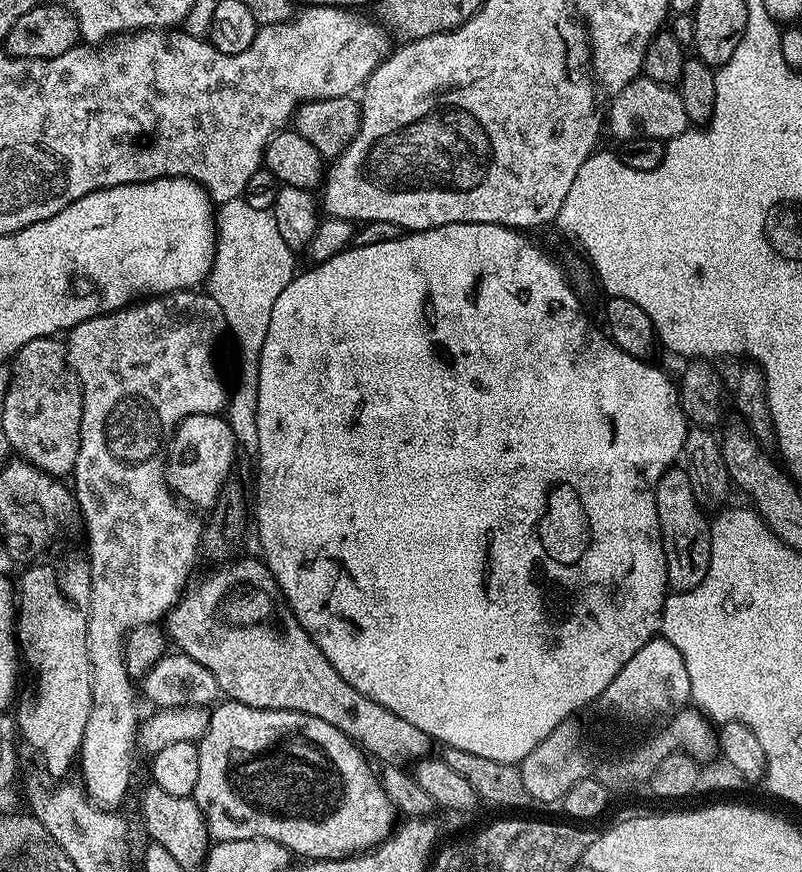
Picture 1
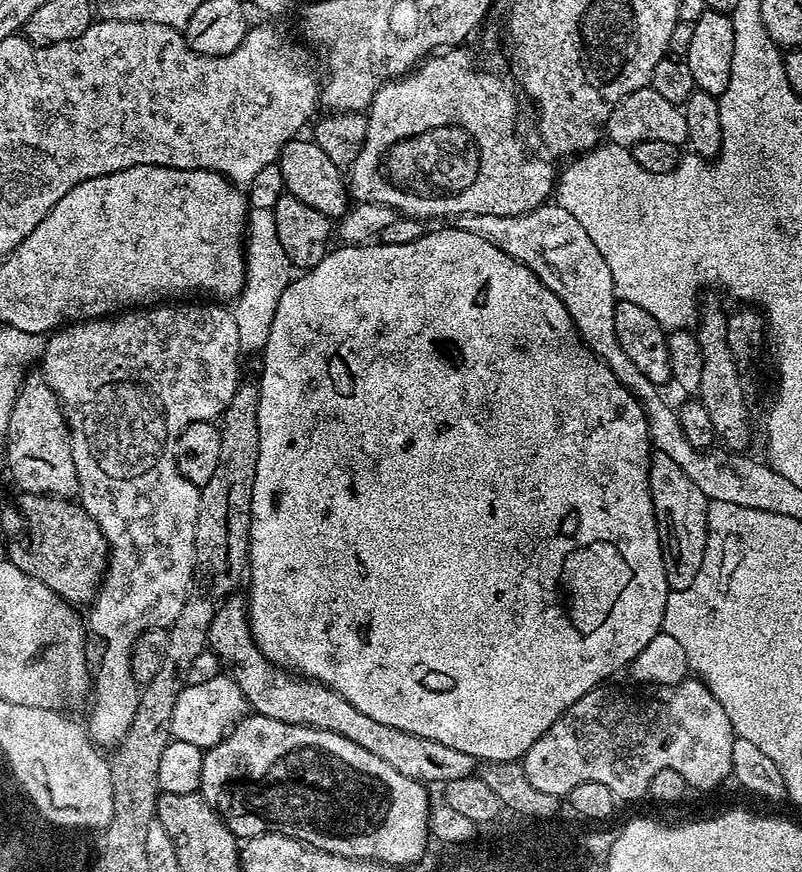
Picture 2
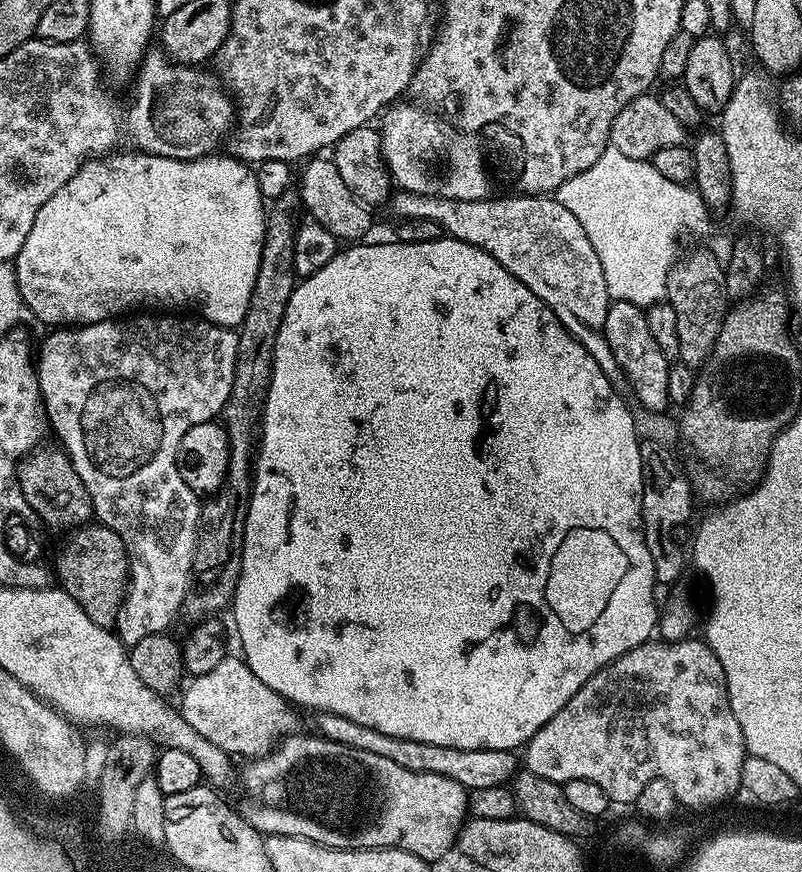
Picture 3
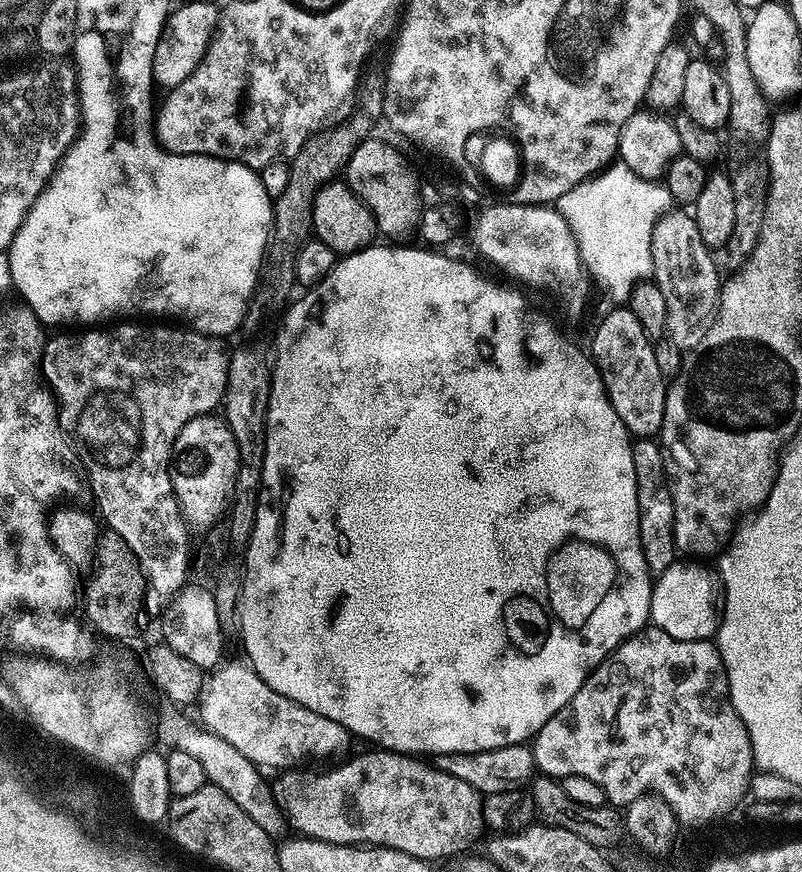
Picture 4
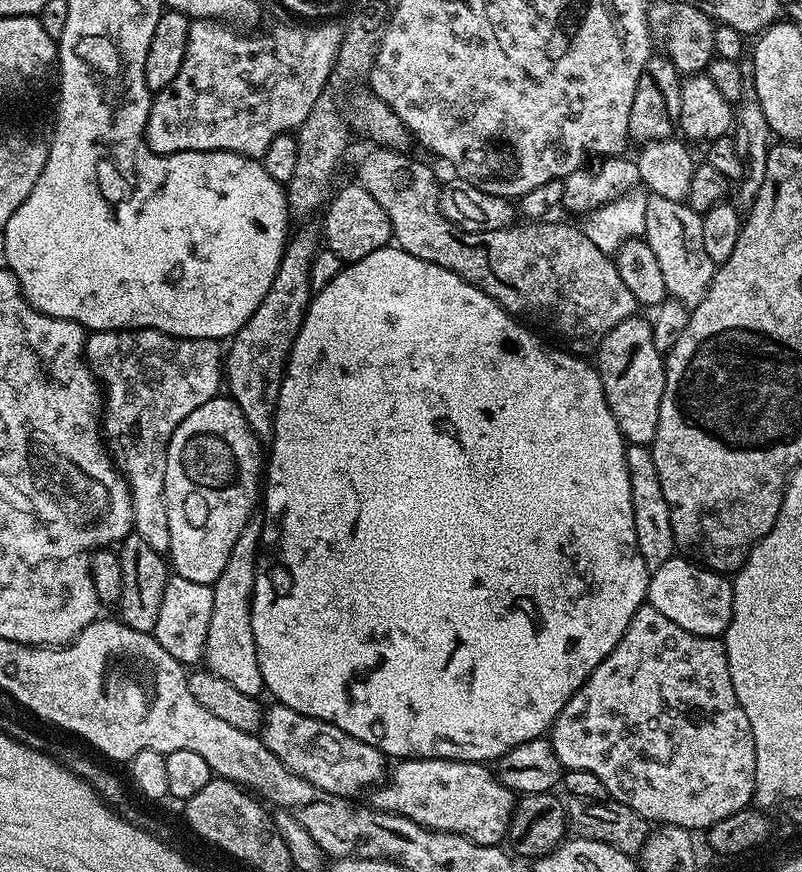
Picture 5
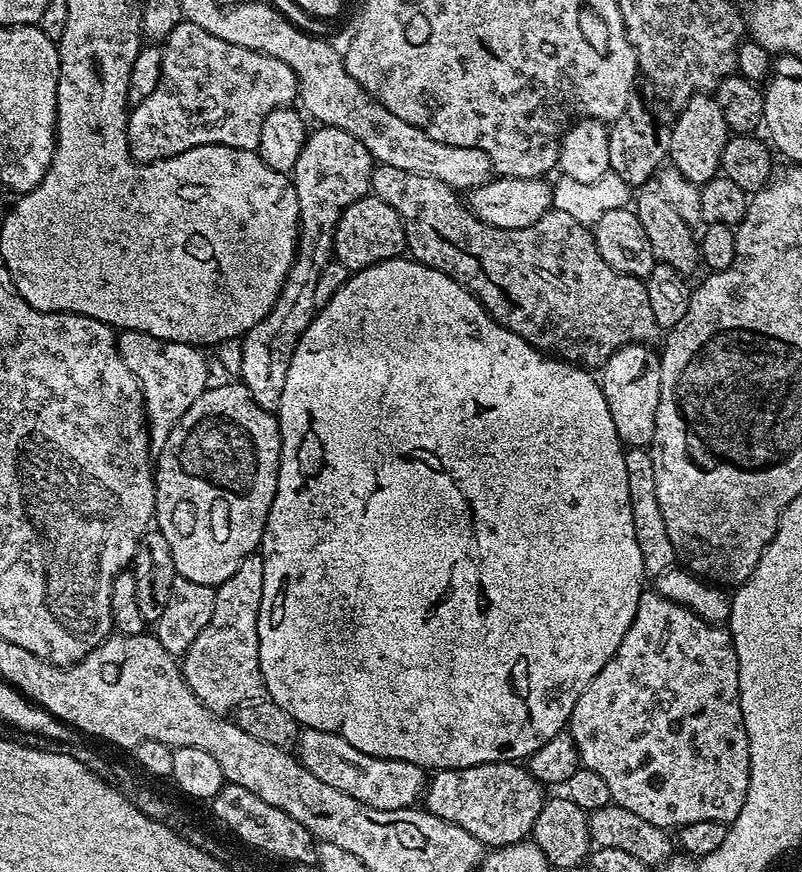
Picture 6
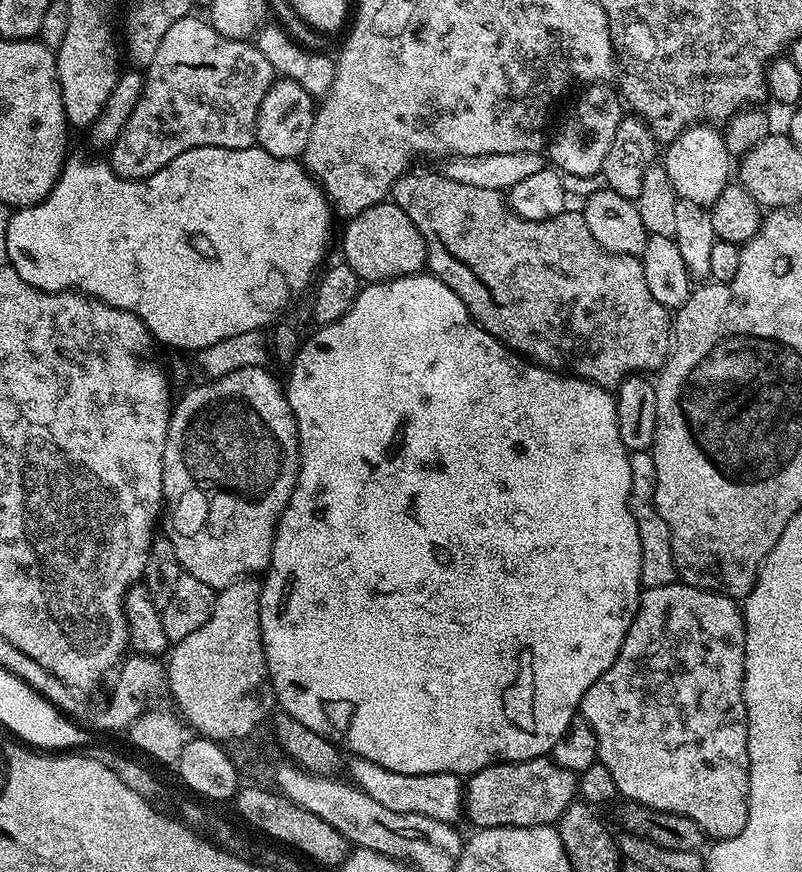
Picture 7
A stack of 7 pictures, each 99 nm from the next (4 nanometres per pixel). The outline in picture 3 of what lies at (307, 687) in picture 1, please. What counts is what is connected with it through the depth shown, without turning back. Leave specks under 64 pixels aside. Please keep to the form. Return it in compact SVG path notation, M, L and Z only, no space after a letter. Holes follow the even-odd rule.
M321 712L315 718L317 719L315 731L325 740L333 740L354 750L366 750L370 754L378 754L378 758L390 758L390 762L398 762L398 766L406 766L406 770L442 774L442 778L454 778L454 782L472 792L487 790L490 786L505 787L518 771L516 765L518 756L512 750L489 748L466 750L454 746L430 746L430 742L410 742L406 738L390 738L390 734L378 734L378 730L370 730L370 726L358 726L358 722L350 722L350 718L342 718L338 714Z

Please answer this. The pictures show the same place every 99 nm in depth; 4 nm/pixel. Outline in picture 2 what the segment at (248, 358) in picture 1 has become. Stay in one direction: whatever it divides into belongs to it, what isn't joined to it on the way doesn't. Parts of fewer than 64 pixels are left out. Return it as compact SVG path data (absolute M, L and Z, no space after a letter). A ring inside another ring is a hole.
M253 208L247 213L244 249L244 286L233 301L231 313L238 327L240 351L248 354L261 351L266 344L278 300L292 278L292 267L278 239L272 210Z

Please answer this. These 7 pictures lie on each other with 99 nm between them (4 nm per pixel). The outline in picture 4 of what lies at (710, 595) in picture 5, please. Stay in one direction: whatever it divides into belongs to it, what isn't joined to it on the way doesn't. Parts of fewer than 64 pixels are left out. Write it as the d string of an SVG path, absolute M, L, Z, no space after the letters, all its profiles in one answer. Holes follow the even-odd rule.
M677 560L657 575L652 586L651 623L679 641L713 639L719 628L720 606L715 577L694 560Z

